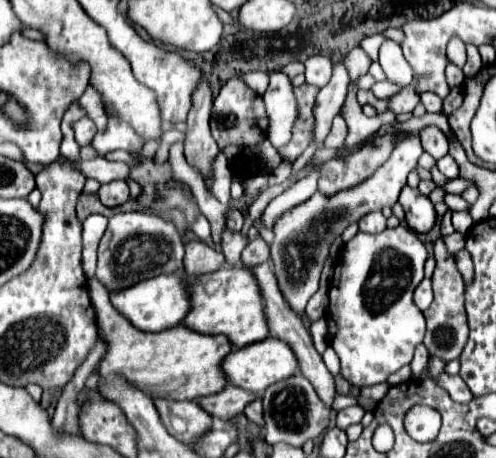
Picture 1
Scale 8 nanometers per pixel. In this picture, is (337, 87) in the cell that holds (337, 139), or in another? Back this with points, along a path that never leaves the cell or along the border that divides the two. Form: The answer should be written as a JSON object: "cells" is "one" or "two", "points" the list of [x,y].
{"cells":"two","points":[[324,147],[325,139],[327,138],[327,135],[329,135],[329,133],[331,132],[333,119],[338,114],[340,114]]}

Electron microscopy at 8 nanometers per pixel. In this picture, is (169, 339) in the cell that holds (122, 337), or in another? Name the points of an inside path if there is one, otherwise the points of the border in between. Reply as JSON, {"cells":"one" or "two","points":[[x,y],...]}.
{"cells":"one","points":[[145,339]]}

